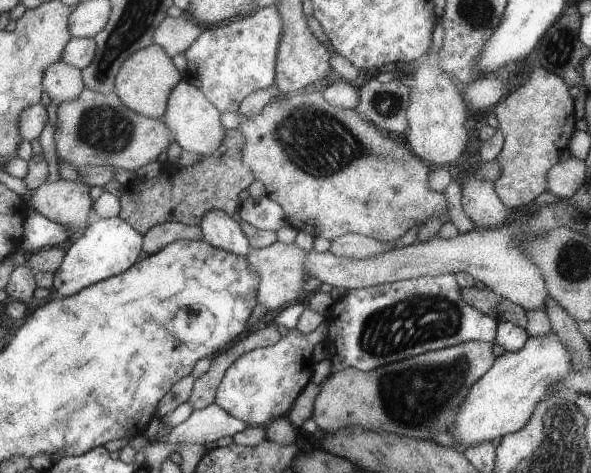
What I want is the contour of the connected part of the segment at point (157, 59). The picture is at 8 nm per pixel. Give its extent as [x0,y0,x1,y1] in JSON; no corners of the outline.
[114,43,181,119]

